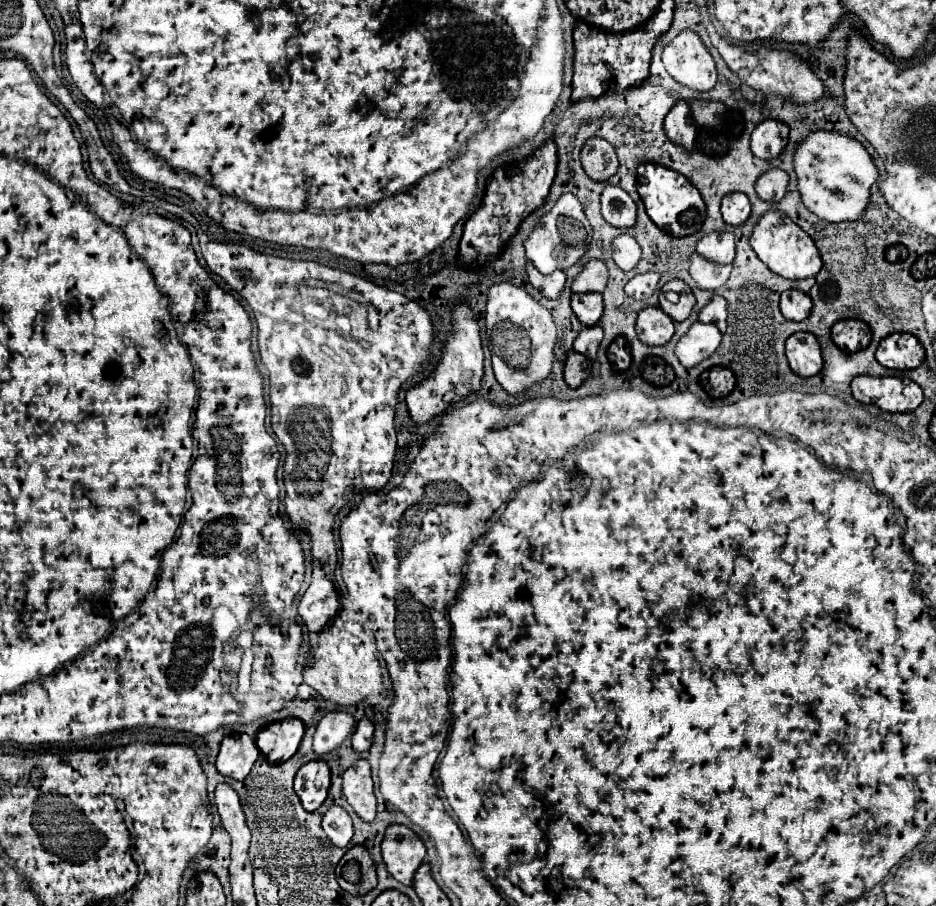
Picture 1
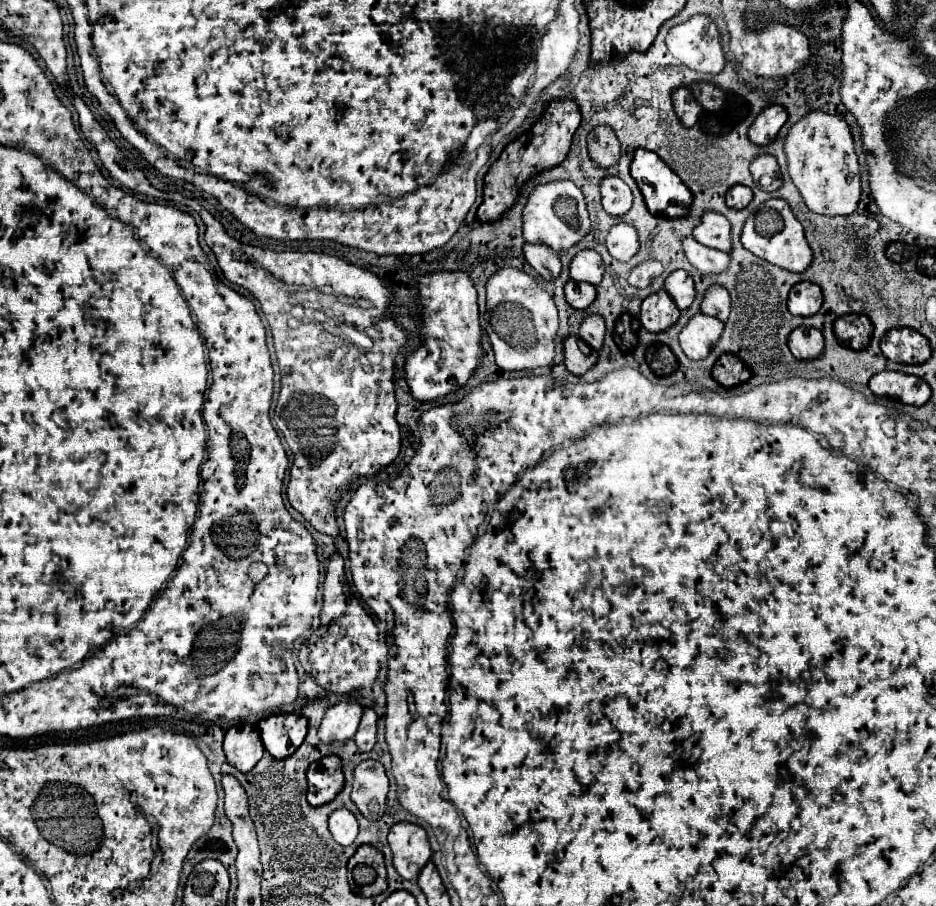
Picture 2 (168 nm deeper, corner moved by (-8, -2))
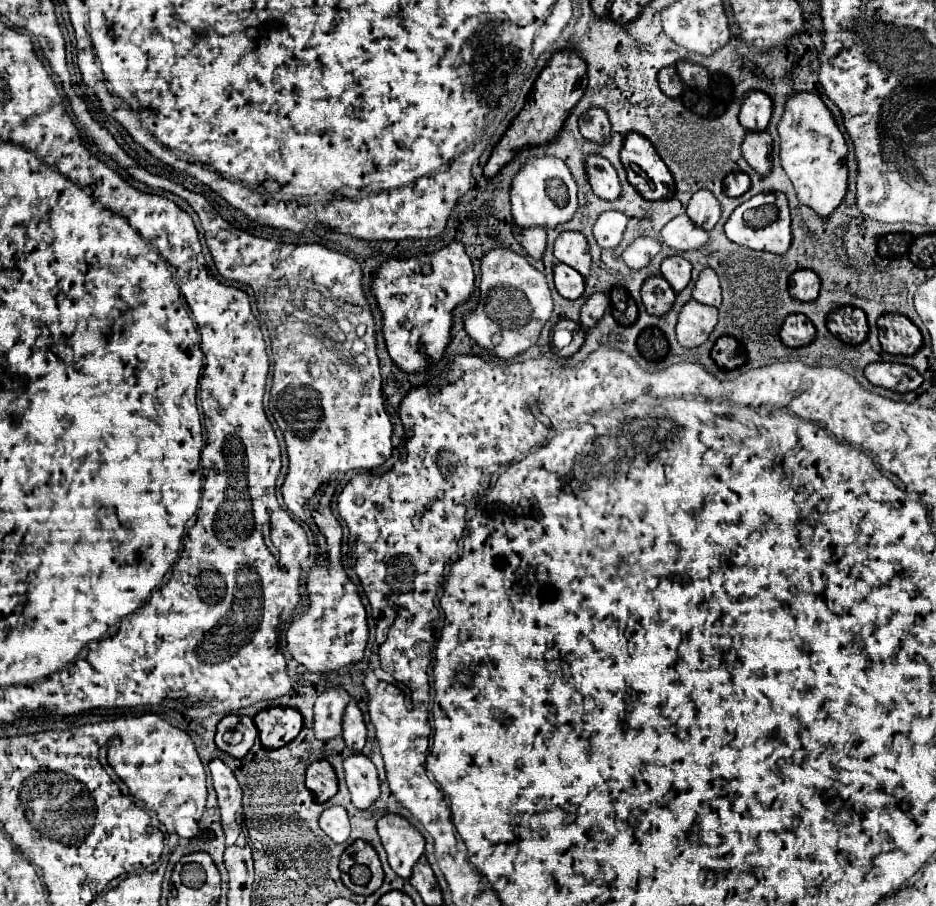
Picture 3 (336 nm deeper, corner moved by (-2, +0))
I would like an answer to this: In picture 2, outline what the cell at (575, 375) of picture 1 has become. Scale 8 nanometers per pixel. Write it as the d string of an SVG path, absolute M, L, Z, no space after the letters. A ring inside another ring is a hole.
M568 336L564 340L564 364L572 374L582 376L596 364L596 358L598 352L586 346L578 336Z

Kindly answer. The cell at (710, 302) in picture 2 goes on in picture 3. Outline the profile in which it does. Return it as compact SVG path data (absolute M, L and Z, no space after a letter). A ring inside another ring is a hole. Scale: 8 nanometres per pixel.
M706 268L700 272L700 278L694 286L692 298L700 304L708 304L708 306L720 306L722 296L720 296L720 284L718 284L718 276L712 268Z

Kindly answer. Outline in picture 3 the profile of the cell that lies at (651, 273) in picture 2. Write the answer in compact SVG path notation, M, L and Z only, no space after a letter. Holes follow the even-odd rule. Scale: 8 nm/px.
M638 238L634 240L634 244L630 244L624 252L622 252L622 258L626 262L628 268L634 268L634 270L642 270L650 264L650 260L660 252L662 244L652 240L652 238Z

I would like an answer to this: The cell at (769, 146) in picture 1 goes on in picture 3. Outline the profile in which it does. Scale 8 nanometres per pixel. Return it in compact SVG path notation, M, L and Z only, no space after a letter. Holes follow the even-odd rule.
M748 92L740 108L740 124L748 132L764 132L772 118L772 100L764 92Z

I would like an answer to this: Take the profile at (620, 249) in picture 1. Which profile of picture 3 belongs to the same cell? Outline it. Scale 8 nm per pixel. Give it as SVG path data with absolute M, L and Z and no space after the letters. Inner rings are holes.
M610 210L600 214L594 224L594 238L600 248L616 248L622 242L626 228L626 216L622 212Z

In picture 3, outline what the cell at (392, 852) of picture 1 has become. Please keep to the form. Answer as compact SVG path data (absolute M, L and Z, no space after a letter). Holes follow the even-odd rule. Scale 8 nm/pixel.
M386 814L384 818L380 818L378 834L388 854L390 868L398 876L408 878L412 874L414 864L424 854L422 834L406 818L398 814Z

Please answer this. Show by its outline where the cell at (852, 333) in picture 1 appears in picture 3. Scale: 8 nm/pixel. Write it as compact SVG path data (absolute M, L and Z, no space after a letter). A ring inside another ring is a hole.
M842 306L830 312L826 320L828 330L846 344L862 344L868 334L866 314L852 306Z

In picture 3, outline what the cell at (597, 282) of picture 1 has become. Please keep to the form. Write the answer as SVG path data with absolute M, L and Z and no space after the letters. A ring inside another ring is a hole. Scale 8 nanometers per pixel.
M562 232L554 244L554 256L558 262L576 268L584 278L590 274L590 252L588 242L580 232Z

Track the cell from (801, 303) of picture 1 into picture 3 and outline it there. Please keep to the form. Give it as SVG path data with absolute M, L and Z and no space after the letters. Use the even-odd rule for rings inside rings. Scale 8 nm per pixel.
M798 270L792 274L788 292L800 302L812 302L820 292L820 278L812 270Z

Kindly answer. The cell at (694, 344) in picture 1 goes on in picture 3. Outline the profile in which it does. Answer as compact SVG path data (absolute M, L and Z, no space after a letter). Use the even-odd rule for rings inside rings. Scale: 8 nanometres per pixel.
M696 300L686 302L684 308L680 310L676 324L678 342L684 348L702 346L708 340L710 332L714 330L716 322L718 322L718 310L714 306L698 304Z

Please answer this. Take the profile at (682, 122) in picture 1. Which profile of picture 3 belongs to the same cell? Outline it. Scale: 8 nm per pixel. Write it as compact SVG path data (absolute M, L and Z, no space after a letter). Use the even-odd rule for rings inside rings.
M666 66L666 68L660 70L658 84L660 84L662 92L666 96L670 96L670 98L678 98L682 94L682 90L684 90L684 84L682 84L682 80L680 80L680 76L678 76L674 66Z

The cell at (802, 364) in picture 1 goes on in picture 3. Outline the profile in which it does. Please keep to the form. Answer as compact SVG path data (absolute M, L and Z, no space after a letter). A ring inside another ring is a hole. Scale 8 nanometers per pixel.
M790 314L780 330L780 338L786 346L790 348L800 348L800 346L808 346L810 342L814 342L816 338L816 330L810 324L810 320L802 314Z

